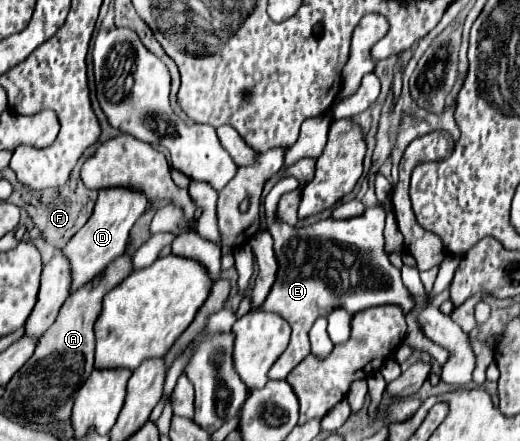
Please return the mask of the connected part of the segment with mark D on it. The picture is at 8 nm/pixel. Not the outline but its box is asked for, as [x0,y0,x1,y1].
[63,187,147,289]

